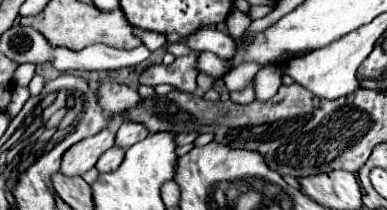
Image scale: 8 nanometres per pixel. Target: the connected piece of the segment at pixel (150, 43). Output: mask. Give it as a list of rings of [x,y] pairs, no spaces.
[[[132,28],[134,36],[138,36],[142,40],[142,44],[146,44],[150,50],[158,50],[158,48],[166,44],[166,35],[158,34],[158,32],[146,32],[142,28]]]

